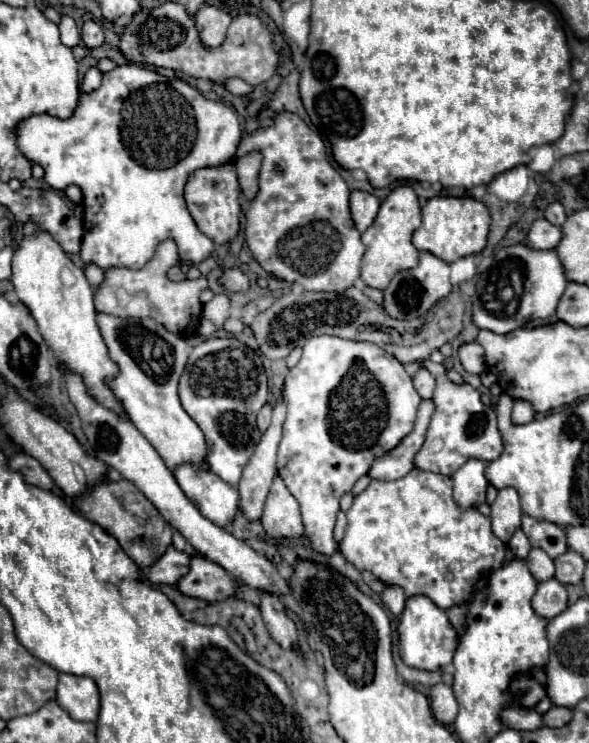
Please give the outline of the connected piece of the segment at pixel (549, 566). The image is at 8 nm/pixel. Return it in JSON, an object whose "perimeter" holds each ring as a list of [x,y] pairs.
{"perimeter":[[[532,548],[526,558],[526,564],[538,582],[554,578],[554,562],[542,548]]]}

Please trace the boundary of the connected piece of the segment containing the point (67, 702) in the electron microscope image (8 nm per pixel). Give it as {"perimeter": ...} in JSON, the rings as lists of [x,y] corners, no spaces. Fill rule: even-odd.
{"perimeter":[[[60,674],[56,700],[72,720],[94,722],[100,710],[100,694],[96,682],[86,676]]]}

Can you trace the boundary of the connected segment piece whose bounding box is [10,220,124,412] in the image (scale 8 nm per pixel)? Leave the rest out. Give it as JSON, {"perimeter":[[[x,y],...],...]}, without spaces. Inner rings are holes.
{"perimeter":[[[32,220],[24,224],[22,240],[14,250],[10,282],[14,284],[16,298],[26,304],[26,308],[34,316],[42,338],[54,352],[54,358],[64,368],[82,374],[86,386],[90,388],[90,394],[96,396],[96,400],[102,400],[102,404],[114,408],[116,412],[124,412],[122,404],[118,404],[106,384],[106,378],[118,374],[118,366],[110,360],[108,348],[96,324],[94,288],[88,284],[84,272],[66,256],[60,244]]]}

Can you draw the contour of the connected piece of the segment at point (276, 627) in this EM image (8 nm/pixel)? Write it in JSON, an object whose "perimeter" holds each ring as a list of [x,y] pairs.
{"perimeter":[[[262,592],[260,596],[260,612],[266,622],[266,628],[270,636],[282,646],[282,648],[296,648],[296,626],[288,618],[286,608],[282,604],[282,598],[278,594]]]}

